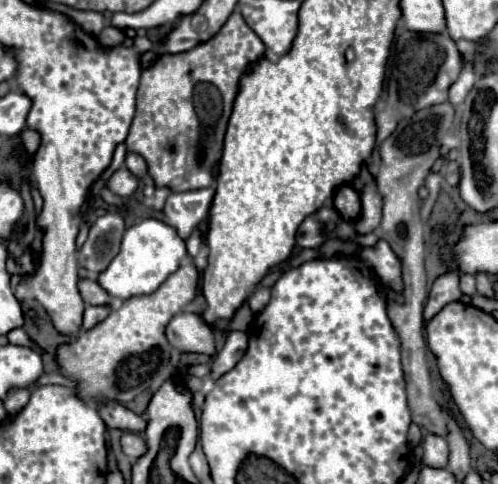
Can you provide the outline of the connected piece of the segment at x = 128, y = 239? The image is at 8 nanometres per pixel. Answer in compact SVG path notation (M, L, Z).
M144 219L142 223L126 229L120 253L114 257L108 269L98 275L98 283L112 297L118 297L118 299L148 295L156 291L164 283L164 279L180 267L180 261L184 257L188 257L186 241L180 239L180 235L176 235L176 231L172 231L168 223L160 219Z

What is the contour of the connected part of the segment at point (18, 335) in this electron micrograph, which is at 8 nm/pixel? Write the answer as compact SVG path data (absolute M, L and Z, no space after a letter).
M14 329L14 331L10 331L10 333L8 333L8 339L10 339L14 345L20 345L20 347L32 347L34 351L42 353L42 349L28 337L28 333L26 333L24 329Z

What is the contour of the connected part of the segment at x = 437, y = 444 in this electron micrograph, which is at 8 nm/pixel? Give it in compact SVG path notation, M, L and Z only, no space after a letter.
M426 435L422 441L424 455L422 463L426 467L446 467L448 465L448 443L438 435Z

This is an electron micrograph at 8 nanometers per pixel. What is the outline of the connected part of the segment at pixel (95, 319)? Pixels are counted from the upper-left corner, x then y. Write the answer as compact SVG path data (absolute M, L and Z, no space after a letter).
M86 305L86 311L84 311L84 329L92 329L100 321L104 321L108 317L108 313L110 313L108 305Z

